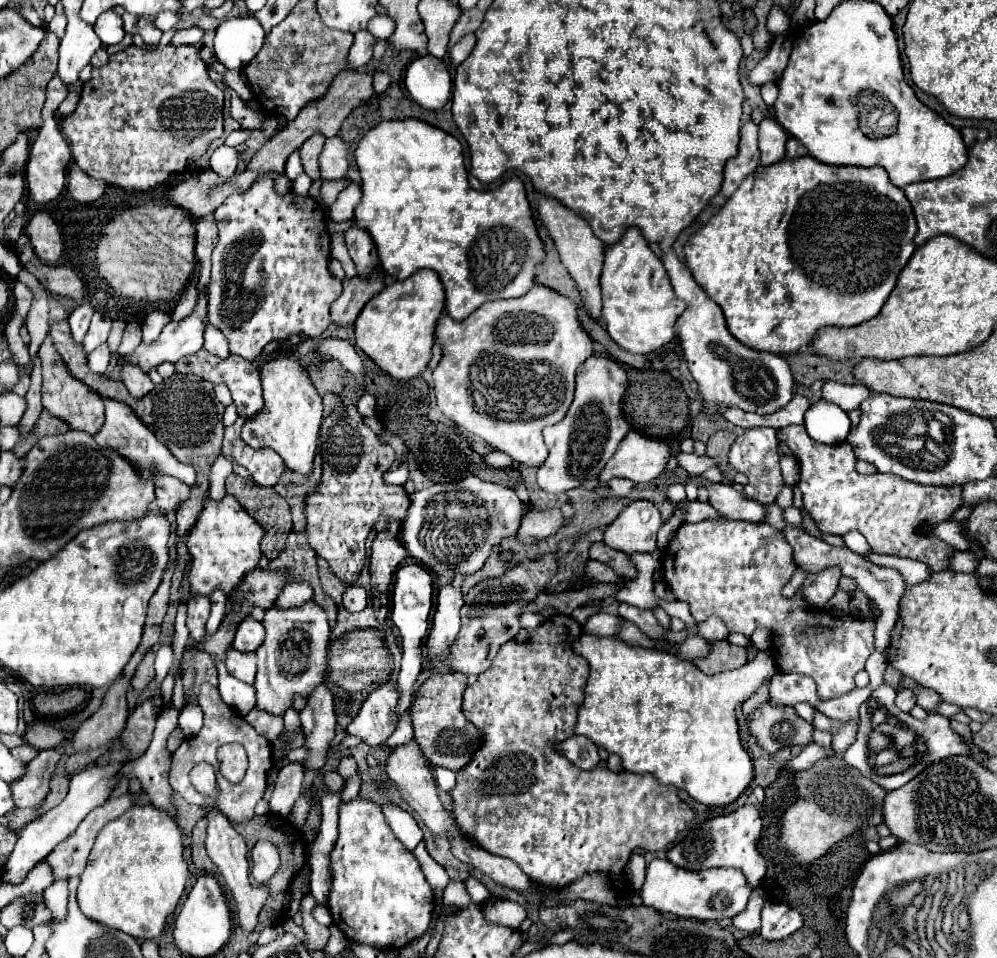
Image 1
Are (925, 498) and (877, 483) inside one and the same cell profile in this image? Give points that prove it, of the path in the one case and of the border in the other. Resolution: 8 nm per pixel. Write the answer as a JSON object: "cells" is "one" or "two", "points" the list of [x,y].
{"cells":"one","points":[[907,485]]}

